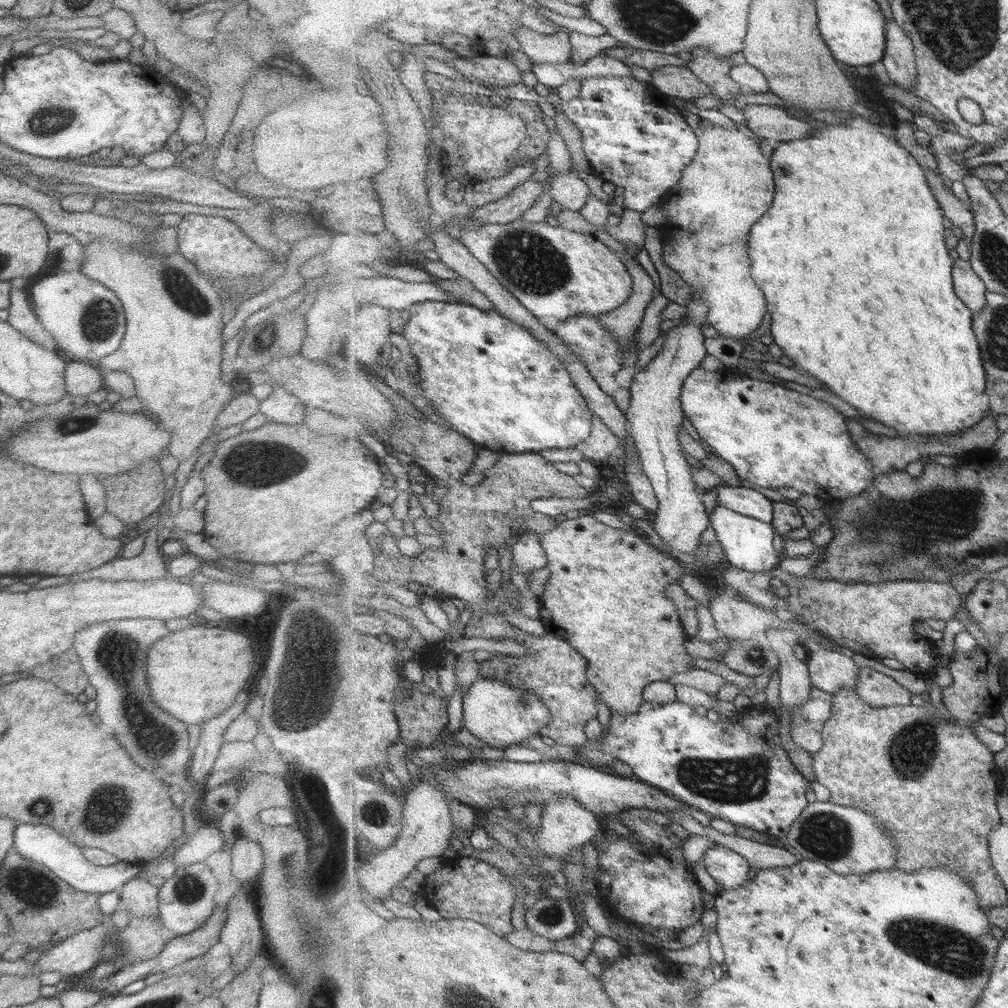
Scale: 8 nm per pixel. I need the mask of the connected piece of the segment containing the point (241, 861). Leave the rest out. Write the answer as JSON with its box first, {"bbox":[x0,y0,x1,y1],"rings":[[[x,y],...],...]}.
{"bbox":[231,836,264,884],"rings":[[[247,836],[236,839],[231,850],[231,869],[243,884],[260,875],[264,861],[263,848],[258,841]]]}

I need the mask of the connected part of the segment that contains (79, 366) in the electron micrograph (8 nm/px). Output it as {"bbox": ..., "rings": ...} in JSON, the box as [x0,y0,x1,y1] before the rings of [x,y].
{"bbox":[65,359,104,397],"rings":[[[73,359],[65,366],[67,394],[88,397],[104,386],[104,372],[91,361]]]}

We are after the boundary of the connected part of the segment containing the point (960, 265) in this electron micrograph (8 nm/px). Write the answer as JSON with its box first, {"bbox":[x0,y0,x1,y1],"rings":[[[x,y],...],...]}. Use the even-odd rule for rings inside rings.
{"bbox":[955,259,990,313],"rings":[[[958,259],[955,263],[955,289],[974,313],[983,311],[989,305],[990,289],[970,260]]]}

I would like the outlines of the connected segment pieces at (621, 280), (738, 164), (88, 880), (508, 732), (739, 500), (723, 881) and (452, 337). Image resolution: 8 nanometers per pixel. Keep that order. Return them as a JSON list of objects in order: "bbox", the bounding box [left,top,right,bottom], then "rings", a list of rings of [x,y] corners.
[{"bbox":[427,142,634,321],"rings":[[[433,142],[427,170],[431,205],[443,223],[462,225],[461,239],[488,270],[538,318],[555,316],[560,321],[578,315],[606,315],[620,308],[634,292],[629,266],[604,241],[592,234],[550,226],[548,222],[518,219],[511,224],[478,224],[471,214],[476,207],[448,198],[443,149]]]},{"bbox":[659,119,777,339],"rings":[[[708,119],[702,120],[702,124],[695,128],[696,134],[700,139],[700,148],[696,158],[689,164],[683,172],[681,181],[673,186],[672,192],[666,196],[665,201],[671,203],[672,210],[670,210],[669,217],[670,222],[667,225],[662,225],[659,230],[663,230],[662,238],[668,240],[664,242],[664,260],[668,266],[671,266],[676,272],[682,275],[682,278],[689,282],[709,304],[709,315],[707,316],[707,322],[712,324],[715,329],[719,331],[722,337],[728,337],[736,339],[740,336],[748,336],[752,332],[756,332],[760,326],[762,326],[762,320],[766,318],[766,314],[770,312],[768,297],[761,287],[761,284],[756,280],[755,274],[753,273],[753,260],[751,255],[751,236],[752,230],[755,228],[759,220],[773,207],[775,203],[776,193],[777,193],[777,182],[775,177],[775,172],[769,157],[762,152],[760,144],[746,136],[739,131],[728,130],[724,126],[719,126],[717,123],[711,122]]]},{"bbox":[13,822,142,895],"rings":[[[18,822],[15,830],[13,846],[16,846],[15,849],[18,853],[24,858],[44,864],[44,866],[56,873],[56,876],[59,876],[71,887],[81,892],[104,895],[113,891],[119,891],[127,880],[138,876],[142,869],[140,866],[130,865],[129,862],[108,866],[94,865],[84,857],[82,850],[77,844],[74,844],[69,838],[66,838],[47,824]]]},{"bbox":[464,678,555,750],"rings":[[[478,678],[465,695],[464,727],[488,745],[504,750],[532,736],[542,736],[543,728],[554,719],[555,714],[542,697],[498,679]]]},{"bbox":[717,487,775,523],"rings":[[[722,487],[718,490],[717,498],[728,508],[742,514],[773,523],[775,519],[775,503],[758,490],[745,487]]]},{"bbox":[704,845,751,892],"rings":[[[717,845],[704,855],[708,872],[718,881],[722,892],[746,885],[750,878],[751,862],[738,851]]]},{"bbox":[403,301,595,454],"rings":[[[428,301],[415,304],[412,309],[412,317],[405,325],[403,334],[413,344],[417,360],[421,366],[421,383],[425,395],[444,414],[444,418],[450,420],[453,428],[470,438],[474,444],[495,451],[499,454],[515,453],[541,453],[542,450],[559,449],[568,450],[578,448],[588,441],[593,434],[595,413],[590,410],[589,402],[583,395],[580,387],[575,383],[568,365],[547,345],[541,341],[528,327],[522,323],[518,324],[510,317],[504,316],[498,310],[487,311],[478,308],[476,305],[466,305],[462,302],[440,302]]]}]

